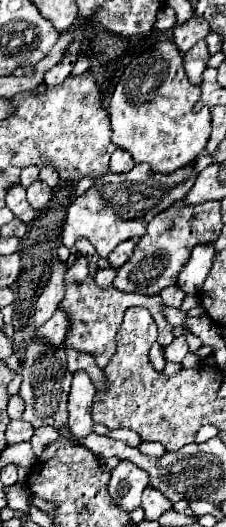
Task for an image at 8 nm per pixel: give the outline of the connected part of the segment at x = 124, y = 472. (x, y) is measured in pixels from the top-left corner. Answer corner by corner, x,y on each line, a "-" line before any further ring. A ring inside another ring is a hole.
119,461
119,465
111,471
109,495
121,505
125,511
133,511
141,505
141,493
149,485
149,477
137,465
129,461

